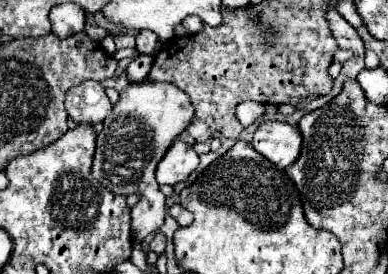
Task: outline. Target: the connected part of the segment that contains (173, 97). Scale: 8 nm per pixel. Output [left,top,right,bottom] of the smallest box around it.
[92,83,194,241]

